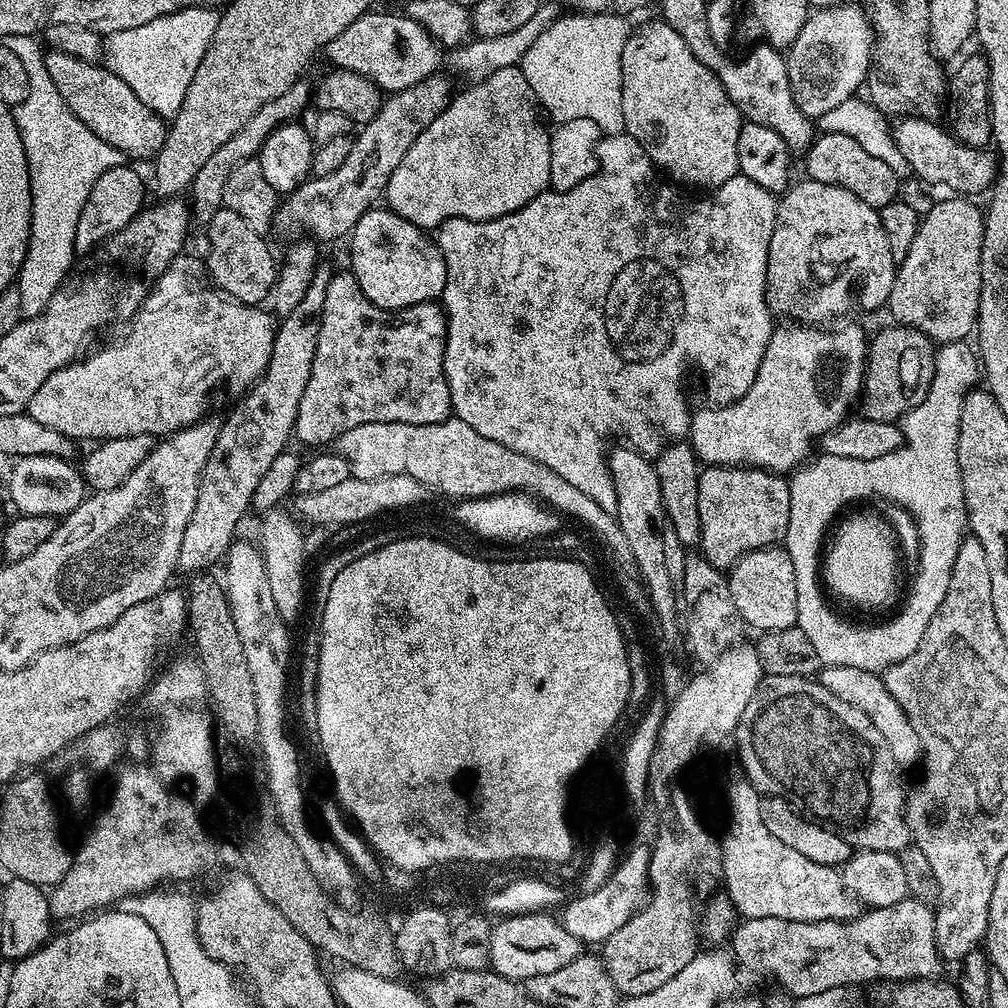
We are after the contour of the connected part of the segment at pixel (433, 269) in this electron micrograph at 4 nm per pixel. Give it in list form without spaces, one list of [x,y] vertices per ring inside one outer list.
[[[373,206],[368,209],[362,218],[352,228],[350,241],[352,240],[352,265],[350,271],[356,277],[362,294],[374,306],[389,310],[409,308],[415,304],[436,302],[444,295],[446,286],[446,262],[442,258],[442,250],[435,239],[432,240],[425,229],[416,224],[411,224],[406,218],[402,218],[397,212],[393,212],[384,206]]]

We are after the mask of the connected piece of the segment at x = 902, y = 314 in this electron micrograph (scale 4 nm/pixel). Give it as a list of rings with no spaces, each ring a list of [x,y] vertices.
[[[952,198],[956,200],[941,200],[937,199],[932,209],[928,213],[922,216],[920,222],[920,229],[918,234],[914,234],[914,243],[910,246],[910,250],[906,254],[904,260],[899,261],[896,277],[894,278],[894,286],[890,290],[888,295],[888,302],[886,305],[887,311],[892,311],[892,316],[897,325],[906,328],[917,328],[920,332],[926,333],[926,335],[932,339],[937,345],[950,344],[952,342],[958,342],[959,340],[967,341],[968,335],[973,335],[974,329],[978,324],[978,306],[980,305],[980,295],[982,294],[982,242],[984,241],[984,218],[985,213],[982,208],[979,208],[976,204],[971,204],[971,199],[968,198]]]

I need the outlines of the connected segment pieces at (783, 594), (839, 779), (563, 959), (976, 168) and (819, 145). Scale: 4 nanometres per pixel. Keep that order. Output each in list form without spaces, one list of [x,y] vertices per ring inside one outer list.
[[[783,547],[747,552],[732,565],[727,579],[737,614],[749,629],[773,632],[797,627],[798,586],[794,578],[794,562],[790,562],[790,554]]]
[[[770,676],[762,679],[756,693],[750,698],[745,713],[737,723],[734,731],[735,738],[736,748],[740,751],[739,767],[748,777],[748,781],[755,786],[756,791],[765,797],[783,796],[784,799],[791,800],[799,811],[807,814],[811,819],[823,822],[828,826],[835,826],[841,833],[851,837],[850,843],[856,850],[900,854],[903,853],[903,848],[910,844],[908,821],[902,815],[901,809],[900,812],[896,809],[899,804],[901,807],[902,792],[900,796],[900,784],[896,781],[898,765],[896,759],[890,754],[890,746],[886,746],[886,738],[882,738],[882,734],[878,734],[878,726],[874,726],[874,722],[870,722],[870,718],[866,718],[866,714],[862,714],[862,710],[858,710],[858,706],[850,706],[850,702],[842,702],[842,698],[838,698],[838,694],[830,694],[830,690],[826,690],[826,686],[822,686],[819,679],[807,676]]]
[[[547,911],[531,912],[528,915],[509,915],[501,919],[492,929],[489,942],[489,958],[491,971],[508,980],[523,982],[538,974],[550,974],[554,970],[562,970],[566,962],[582,955],[580,941],[574,939],[564,929],[563,923]]]
[[[909,116],[892,128],[892,137],[912,168],[912,176],[928,186],[945,184],[946,187],[953,188],[956,191],[953,193],[956,194],[987,193],[998,176],[998,164],[992,161],[992,156],[988,153],[990,151],[961,146],[954,135],[944,133],[940,126],[935,120]]]
[[[820,132],[808,145],[802,159],[804,168],[808,171],[805,172],[807,179],[850,190],[850,194],[862,198],[862,202],[866,202],[874,209],[882,209],[897,199],[898,181],[894,170],[890,170],[886,162],[874,158],[867,150],[862,150],[862,146],[858,146],[854,138],[846,138],[846,134]]]

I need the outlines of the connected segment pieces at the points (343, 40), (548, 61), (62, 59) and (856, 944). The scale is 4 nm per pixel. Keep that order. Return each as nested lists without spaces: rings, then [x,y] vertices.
[[[369,10],[360,16],[338,38],[323,48],[331,67],[346,72],[357,72],[370,78],[388,94],[401,92],[427,76],[437,75],[440,68],[441,45],[417,20],[407,14],[395,16],[392,12]]]
[[[572,12],[572,15],[561,15],[554,23],[536,36],[536,40],[527,48],[526,54],[519,63],[519,68],[526,75],[526,82],[530,83],[532,95],[537,103],[561,124],[573,121],[576,118],[589,118],[597,122],[607,134],[621,132],[624,127],[622,114],[622,78],[621,54],[630,32],[625,20],[615,13],[581,13]]]
[[[49,51],[44,61],[46,70],[50,70],[50,78],[54,78],[54,86],[58,86],[58,94],[62,94],[62,102],[66,102],[66,106],[70,106],[77,118],[90,130],[94,130],[94,134],[98,134],[102,142],[110,142],[110,146],[124,153],[125,157],[132,159],[133,156],[136,160],[151,161],[160,153],[164,139],[168,137],[165,117],[160,116],[150,106],[144,105],[138,94],[134,94],[134,90],[130,90],[130,86],[126,86],[126,82],[118,78],[118,74],[111,72],[107,66],[79,60],[61,52]]]
[[[909,898],[894,906],[861,911],[854,920],[744,920],[735,929],[730,944],[736,947],[736,956],[742,963],[769,972],[783,991],[799,998],[836,992],[847,984],[868,986],[879,972],[889,972],[893,981],[939,977],[942,961],[936,948],[935,925],[935,911],[922,901]]]

